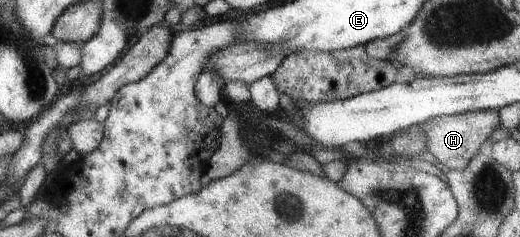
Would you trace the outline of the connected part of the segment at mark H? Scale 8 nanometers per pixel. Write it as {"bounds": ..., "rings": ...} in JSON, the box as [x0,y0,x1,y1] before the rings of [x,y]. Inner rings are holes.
{"bounds":[421,110,501,170],"rings":[[[498,110],[469,111],[454,115],[439,115],[423,123],[421,128],[426,137],[426,151],[446,169],[461,170],[468,165],[468,161],[479,152],[480,145],[488,141],[490,133],[501,127]]]}

